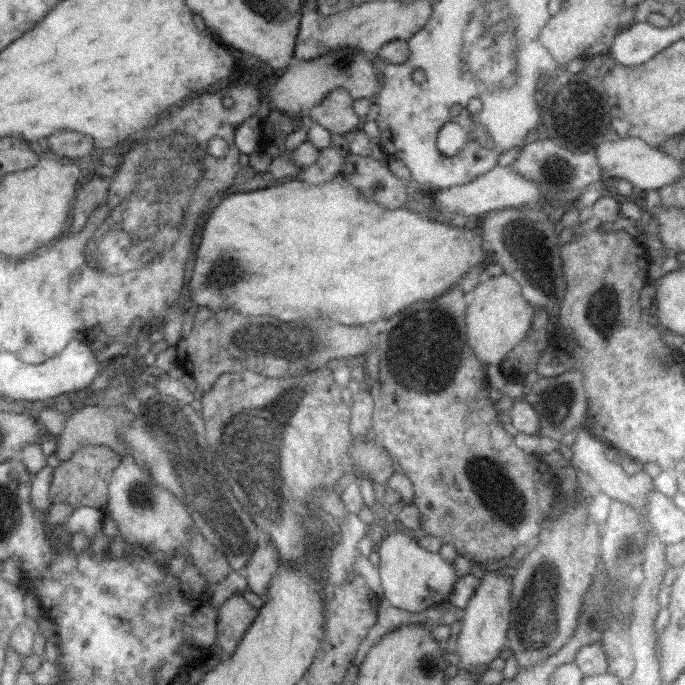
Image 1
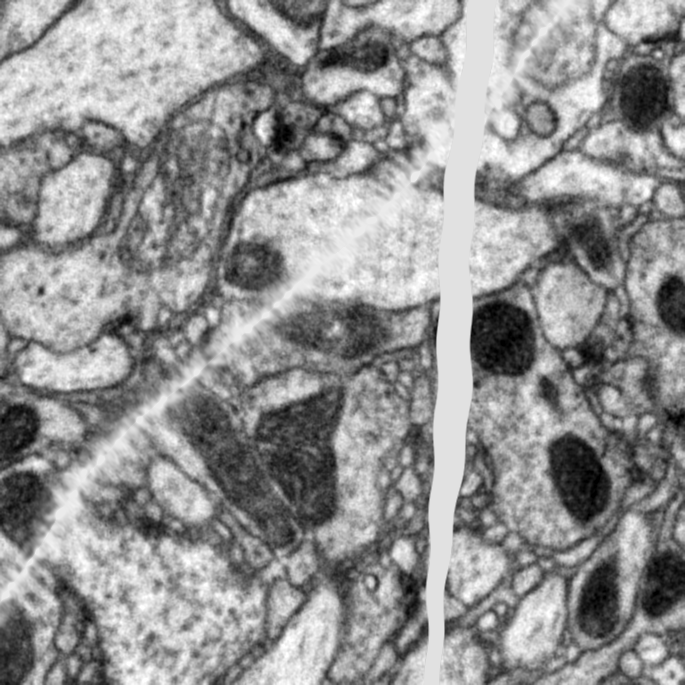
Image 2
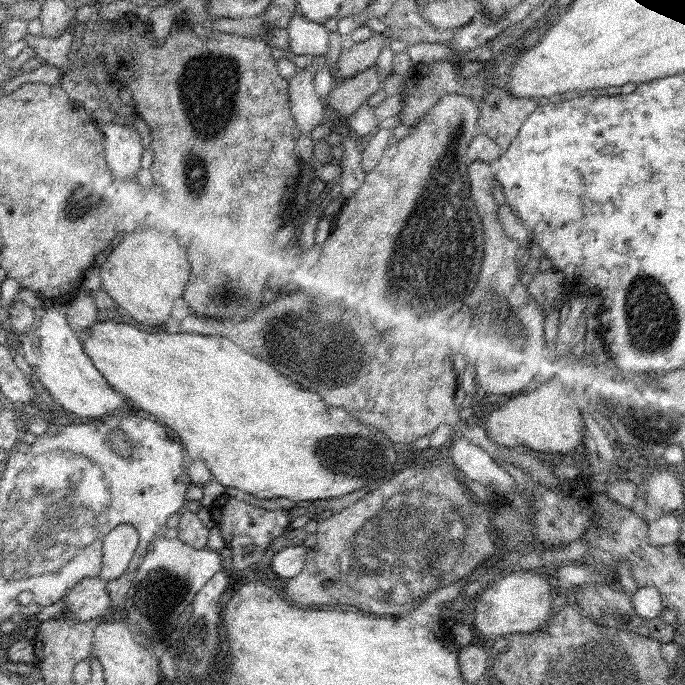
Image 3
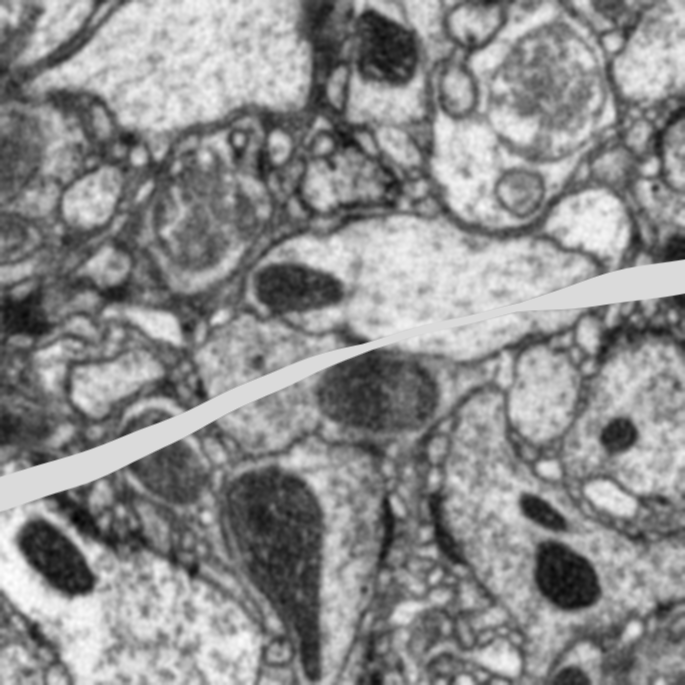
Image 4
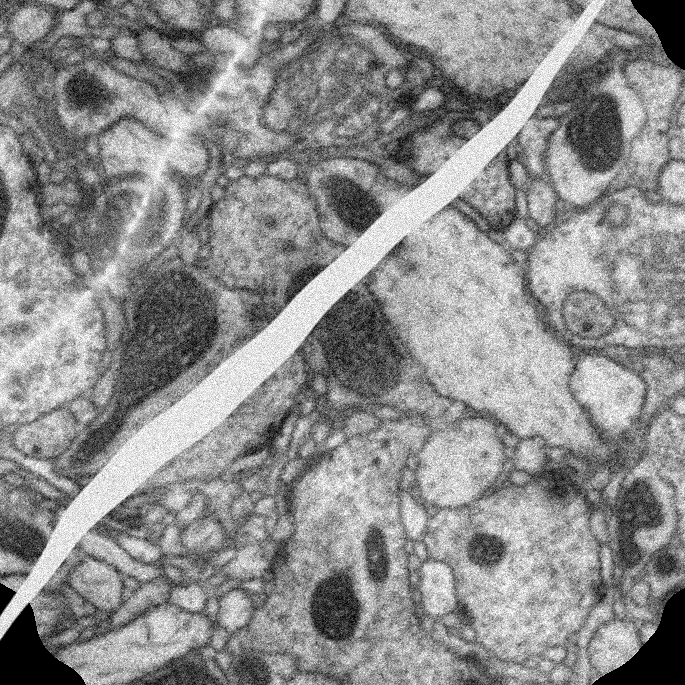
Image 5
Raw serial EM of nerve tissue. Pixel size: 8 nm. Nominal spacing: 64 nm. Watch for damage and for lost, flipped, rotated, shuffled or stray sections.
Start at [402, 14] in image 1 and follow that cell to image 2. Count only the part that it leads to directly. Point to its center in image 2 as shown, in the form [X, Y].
[420, 15]

